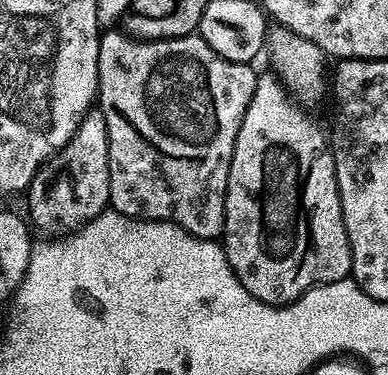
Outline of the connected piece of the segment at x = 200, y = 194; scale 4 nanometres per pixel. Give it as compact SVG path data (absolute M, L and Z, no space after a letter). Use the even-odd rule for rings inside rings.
M125 30L120 32L102 31L101 41L99 42L99 82L97 83L97 95L99 97L99 107L103 118L107 122L107 138L109 139L109 202L112 211L131 216L135 220L165 220L169 224L178 224L184 232L189 232L193 236L198 236L204 240L217 240L225 230L225 191L227 190L227 178L229 177L229 167L231 166L231 158L235 150L235 138L239 134L239 126L243 122L243 114L247 114L247 106L251 102L251 98L257 89L258 69L253 69L252 63L240 64L239 62L231 62L227 58L223 58L219 54L215 54L215 50L211 50L211 46L207 46L207 42L200 34L192 34L187 36L175 37L173 39L138 39L136 36L130 35Z

